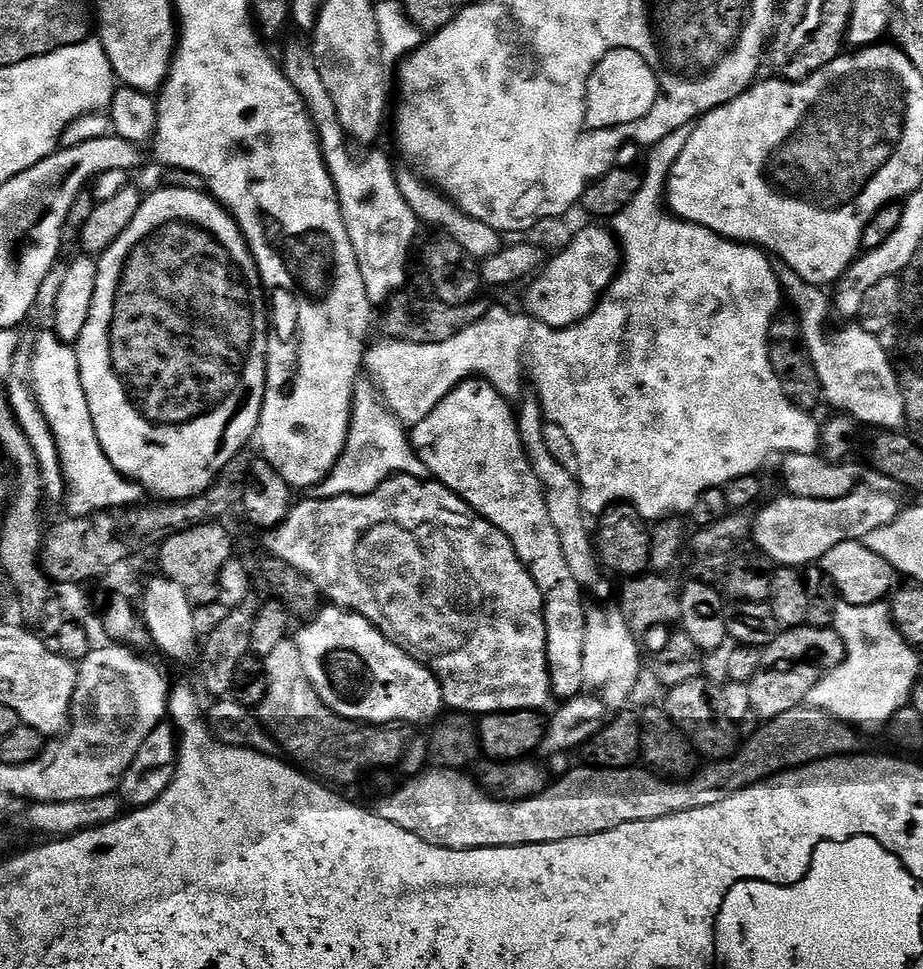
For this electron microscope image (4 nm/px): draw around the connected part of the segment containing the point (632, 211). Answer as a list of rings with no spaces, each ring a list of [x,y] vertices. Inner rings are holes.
[[[679,128],[674,130],[666,138],[651,145],[648,156],[648,165],[642,168],[642,179],[638,194],[634,194],[632,201],[628,203],[617,216],[611,217],[610,228],[614,233],[622,253],[622,263],[616,273],[612,284],[602,296],[600,296],[592,312],[576,324],[568,328],[551,328],[540,320],[533,320],[527,314],[515,316],[508,308],[489,307],[481,320],[474,322],[469,328],[462,330],[449,341],[437,344],[415,344],[414,342],[384,338],[381,344],[369,343],[364,349],[363,371],[368,372],[367,379],[374,385],[377,393],[382,397],[388,411],[395,414],[396,419],[405,426],[411,426],[422,422],[426,414],[446,398],[452,389],[461,381],[469,378],[479,378],[488,384],[494,385],[506,398],[513,398],[520,392],[520,356],[528,363],[528,372],[532,375],[532,384],[536,387],[535,399],[540,402],[540,411],[546,417],[547,422],[557,424],[566,432],[570,443],[574,446],[574,453],[578,458],[578,479],[580,493],[582,494],[582,506],[589,517],[599,517],[600,513],[612,507],[617,502],[632,505],[641,520],[645,522],[659,522],[673,514],[691,513],[694,502],[706,490],[711,488],[723,488],[734,478],[751,476],[759,473],[760,467],[771,456],[779,457],[781,454],[793,452],[794,454],[817,455],[820,448],[821,421],[812,417],[811,411],[790,402],[788,395],[782,390],[774,370],[770,366],[768,357],[768,331],[770,322],[781,311],[782,291],[777,269],[772,269],[773,261],[769,253],[763,248],[749,246],[739,242],[728,240],[725,236],[714,234],[697,224],[691,224],[685,220],[678,220],[666,207],[666,185],[668,175],[678,162],[678,154],[688,141],[689,129]]]

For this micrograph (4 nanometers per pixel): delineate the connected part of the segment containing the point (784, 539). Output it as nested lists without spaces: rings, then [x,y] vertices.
[[[858,486],[838,499],[808,499],[787,494],[768,503],[750,526],[751,539],[779,567],[804,568],[844,541],[861,541],[879,526],[888,525],[900,511],[893,493]]]

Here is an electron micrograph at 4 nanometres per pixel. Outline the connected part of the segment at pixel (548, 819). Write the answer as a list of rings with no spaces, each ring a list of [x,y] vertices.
[[[801,706],[786,714],[778,714],[772,720],[763,721],[751,737],[745,739],[726,760],[708,762],[697,767],[691,776],[673,780],[657,776],[640,766],[630,768],[573,767],[565,776],[549,783],[537,796],[525,800],[506,800],[489,794],[475,779],[454,768],[432,768],[405,779],[392,792],[383,797],[378,811],[386,822],[402,826],[418,834],[426,842],[450,850],[478,850],[479,848],[513,848],[546,842],[566,842],[566,838],[582,838],[614,830],[614,826],[626,826],[626,822],[650,822],[654,818],[666,818],[670,814],[682,814],[686,810],[698,810],[702,806],[714,806],[722,798],[730,798],[743,788],[762,784],[770,776],[779,776],[805,764],[816,764],[819,760],[831,760],[834,756],[850,756],[861,751],[861,734],[853,725],[836,720],[822,709]]]

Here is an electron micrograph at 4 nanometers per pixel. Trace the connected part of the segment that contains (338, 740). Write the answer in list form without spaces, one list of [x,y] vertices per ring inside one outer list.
[[[285,638],[276,644],[274,651],[264,658],[263,671],[266,692],[257,707],[257,719],[305,773],[332,786],[355,785],[366,770],[399,765],[410,739],[409,729],[347,720],[330,711],[310,686],[295,641]]]

